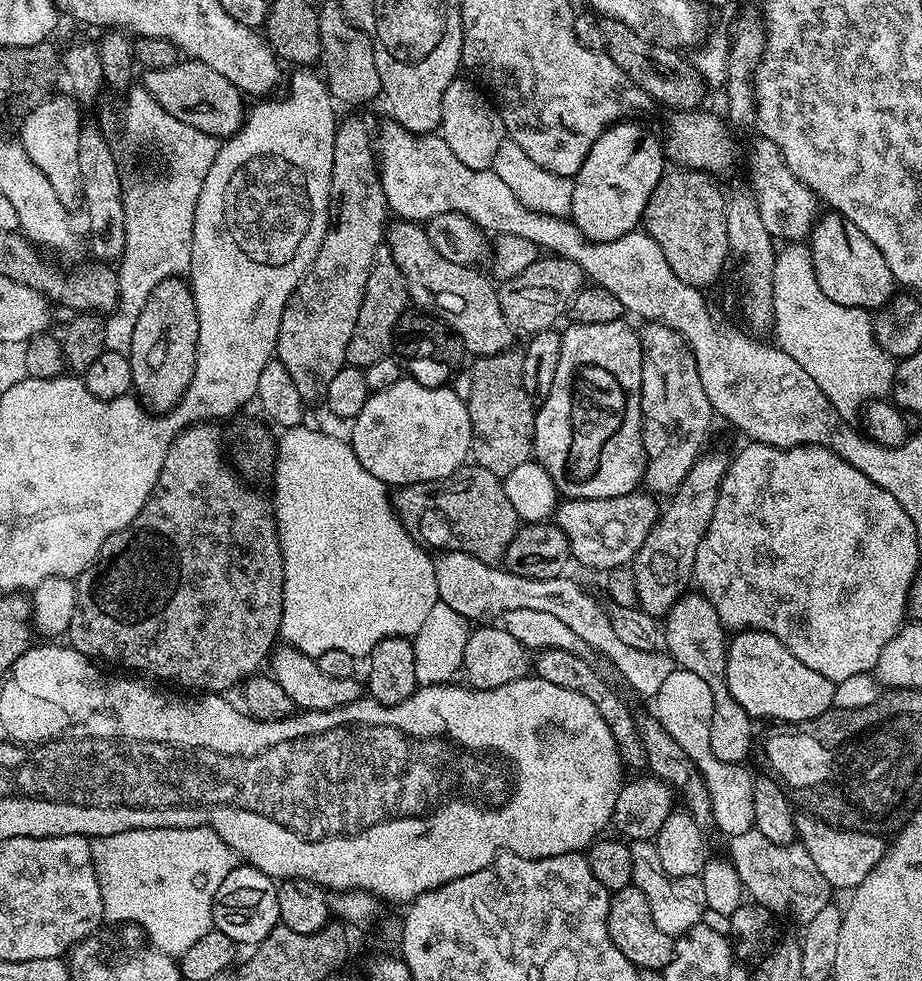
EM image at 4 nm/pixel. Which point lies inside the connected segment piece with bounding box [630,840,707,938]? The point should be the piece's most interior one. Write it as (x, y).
(678, 903)

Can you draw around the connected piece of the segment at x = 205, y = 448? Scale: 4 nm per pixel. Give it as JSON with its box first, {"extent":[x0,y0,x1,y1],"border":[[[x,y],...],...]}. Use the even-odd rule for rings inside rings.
{"extent":[66,422,284,694],"border":[[[212,422],[190,424],[174,438],[172,448],[162,462],[155,494],[148,499],[146,506],[142,506],[134,522],[130,522],[121,532],[115,532],[110,538],[106,538],[102,550],[95,556],[92,565],[80,573],[75,581],[76,609],[66,633],[67,643],[86,657],[121,664],[124,667],[121,669],[143,674],[145,677],[157,676],[160,680],[173,680],[184,688],[196,688],[192,690],[199,690],[204,694],[227,693],[227,688],[234,687],[236,683],[237,687],[249,676],[257,675],[263,669],[260,668],[263,664],[265,667],[266,661],[272,656],[278,644],[284,609],[284,559],[276,529],[273,501],[269,497],[267,500],[262,493],[247,488],[232,473],[231,466],[224,461],[224,452],[220,449],[220,432],[216,428],[219,427]]]}

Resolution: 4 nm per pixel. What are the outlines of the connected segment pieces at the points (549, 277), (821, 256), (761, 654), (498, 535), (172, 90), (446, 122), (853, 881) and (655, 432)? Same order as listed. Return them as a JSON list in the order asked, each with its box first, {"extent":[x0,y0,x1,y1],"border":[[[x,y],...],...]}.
[{"extent":[497,256,586,333],"border":[[[540,256],[526,270],[518,273],[512,278],[505,279],[497,289],[499,294],[499,304],[502,306],[503,314],[511,322],[513,329],[526,330],[525,333],[545,331],[553,327],[553,324],[560,316],[567,311],[574,297],[586,284],[584,271],[576,262],[570,259],[562,259],[557,256]]]},{"extent":[810,211,892,310],"border":[[[825,211],[817,219],[812,228],[810,247],[812,261],[818,278],[818,286],[822,286],[822,294],[830,298],[830,302],[838,302],[838,306],[879,310],[892,299],[888,293],[888,272],[886,258],[882,258],[882,250],[838,212]]]},{"extent":[726,628,837,726],"border":[[[756,628],[737,631],[733,636],[727,641],[726,678],[734,701],[751,717],[784,720],[780,722],[795,726],[803,720],[818,718],[818,714],[833,707],[837,685],[818,674],[818,670],[798,662],[778,638]]]},{"extent":[394,462,522,566],"border":[[[475,462],[465,463],[445,480],[431,480],[425,484],[405,484],[397,487],[394,492],[394,507],[396,515],[404,523],[404,529],[427,545],[429,549],[452,550],[457,548],[493,566],[503,561],[506,546],[510,546],[516,529],[522,524],[514,506],[510,506],[510,498],[506,498],[503,479]]]},{"extent":[142,58,245,140],"border":[[[188,58],[177,61],[173,67],[149,69],[143,74],[142,86],[168,114],[204,134],[225,140],[232,137],[244,124],[245,97],[240,88],[218,71],[211,70],[201,60]]]},{"extent":[440,78,507,169],"border":[[[463,78],[452,80],[443,95],[440,134],[464,166],[468,166],[470,169],[489,169],[495,163],[498,150],[506,142],[507,132],[499,109],[479,87],[476,88]]]},{"extent":[795,814,886,890],"border":[[[811,814],[795,817],[795,835],[799,843],[804,845],[807,854],[814,858],[818,871],[826,878],[834,890],[848,888],[854,890],[882,862],[886,851],[886,840],[882,836],[871,836],[865,832],[846,832],[842,828],[833,828],[824,820]]]},{"extent":[638,322,714,498],"border":[[[655,322],[645,323],[643,327],[644,332],[642,328],[639,333],[642,378],[638,381],[646,457],[642,484],[649,493],[668,498],[701,456],[714,413],[710,398],[706,398],[706,390],[702,390],[702,378],[698,378],[692,347],[684,341],[683,334]]]}]

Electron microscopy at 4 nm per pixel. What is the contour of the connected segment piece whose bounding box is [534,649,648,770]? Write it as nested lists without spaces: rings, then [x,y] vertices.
[[[546,649],[537,651],[534,656],[535,675],[541,676],[546,682],[554,682],[554,686],[574,690],[578,694],[590,698],[590,702],[594,702],[594,710],[598,710],[598,714],[602,714],[606,726],[610,726],[610,734],[614,734],[614,742],[618,746],[620,762],[625,769],[647,769],[648,759],[646,758],[646,750],[642,746],[637,717],[632,717],[627,702],[604,681],[603,674],[597,668],[595,663],[586,662],[582,657],[578,657],[577,654],[570,653],[567,650]]]

